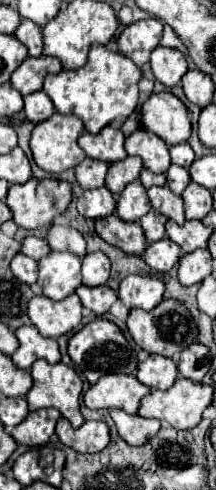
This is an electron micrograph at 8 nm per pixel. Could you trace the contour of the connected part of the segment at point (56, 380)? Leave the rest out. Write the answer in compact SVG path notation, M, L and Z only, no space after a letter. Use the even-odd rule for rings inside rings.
M36 360L30 374L34 378L34 386L26 396L30 410L56 408L74 428L80 428L84 422L80 414L82 380L76 370L62 362L48 364L46 360Z

